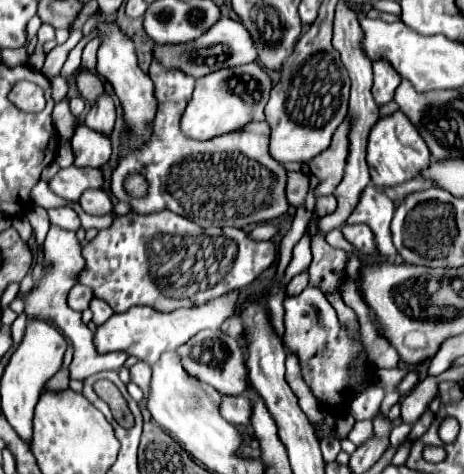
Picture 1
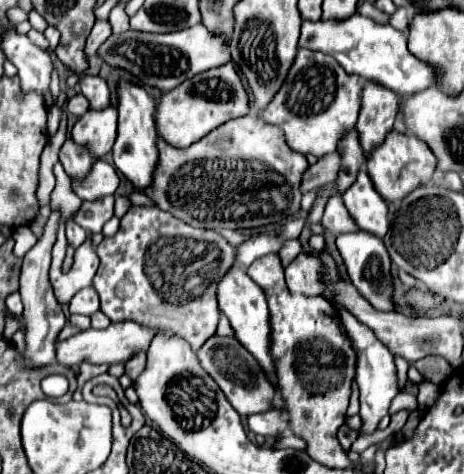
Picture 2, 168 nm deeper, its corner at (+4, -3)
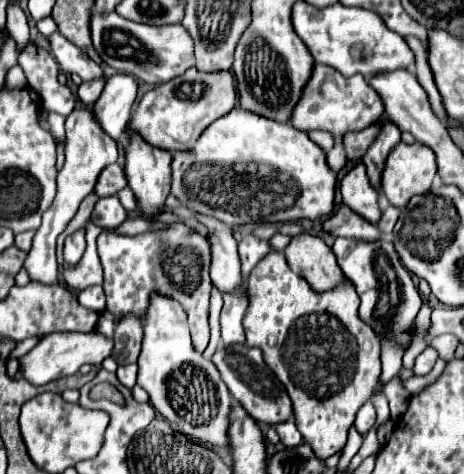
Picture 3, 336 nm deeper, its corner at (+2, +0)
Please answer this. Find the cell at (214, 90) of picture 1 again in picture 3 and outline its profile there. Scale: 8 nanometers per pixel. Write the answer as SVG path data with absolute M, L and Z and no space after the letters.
M192 67L178 79L158 85L148 91L136 113L132 115L132 129L138 131L148 143L166 151L188 151L194 147L202 131L218 117L230 113L236 107L236 85L230 71L196 71Z

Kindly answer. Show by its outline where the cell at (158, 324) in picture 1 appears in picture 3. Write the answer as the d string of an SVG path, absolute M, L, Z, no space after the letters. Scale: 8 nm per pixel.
M98 331L90 333L50 333L40 339L40 343L20 357L20 367L24 373L24 379L28 379L34 385L46 385L54 379L74 375L84 363L100 365L106 357L110 357L114 351L114 339L108 339L100 335Z

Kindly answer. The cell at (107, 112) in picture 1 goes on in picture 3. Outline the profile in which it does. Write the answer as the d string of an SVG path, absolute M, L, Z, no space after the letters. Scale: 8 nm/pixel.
M54 33L52 37L48 37L50 41L50 51L56 57L56 61L60 63L64 73L76 73L80 75L82 81L92 81L92 79L102 79L104 71L98 63L94 63L82 49L74 47L66 37L62 37L60 33Z

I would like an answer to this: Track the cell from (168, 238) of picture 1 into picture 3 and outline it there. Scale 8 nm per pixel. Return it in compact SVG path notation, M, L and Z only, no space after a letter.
M172 223L168 229L156 229L135 236L122 235L114 230L104 230L98 237L98 253L104 267L104 293L108 311L118 319L126 317L126 313L136 313L138 319L144 319L150 303L150 297L154 293L160 293L164 297L170 297L182 305L182 309L188 315L188 327L192 335L192 343L196 351L204 351L208 345L210 329L208 329L208 307L210 307L210 241L202 237L198 231L184 223Z

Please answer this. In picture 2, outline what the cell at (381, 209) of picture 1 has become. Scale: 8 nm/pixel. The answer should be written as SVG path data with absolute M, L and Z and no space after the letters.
M360 168L356 182L342 194L342 200L360 230L380 238L388 232L388 206L374 190L366 168Z

